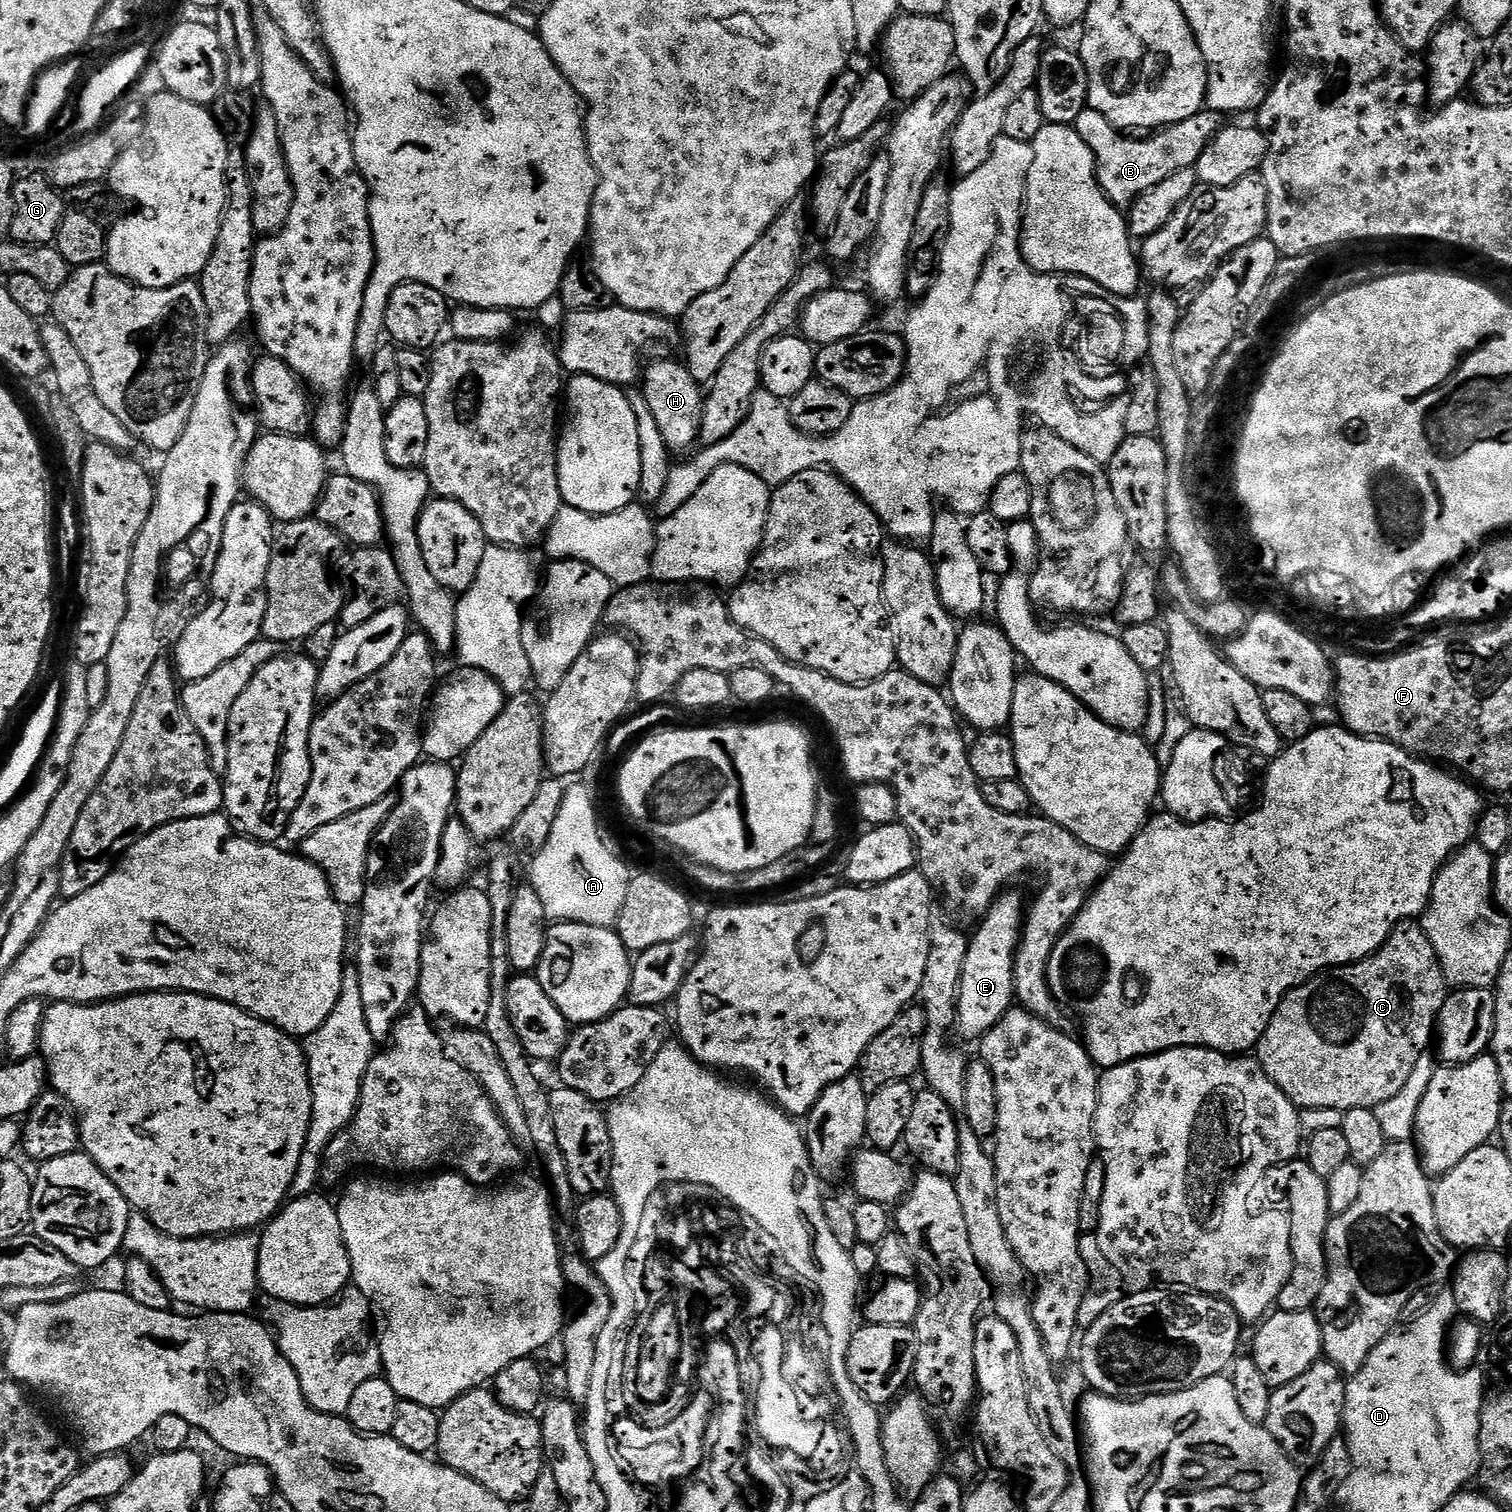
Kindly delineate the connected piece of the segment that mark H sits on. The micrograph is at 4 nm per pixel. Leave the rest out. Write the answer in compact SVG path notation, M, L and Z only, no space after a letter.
M679 359L676 360L652 360L649 364L647 361L642 372L642 389L646 403L658 424L658 434L662 434L662 438L665 439L665 446L672 454L684 452L692 443L697 443L700 435L700 423L704 421L704 402L706 399L701 385L697 384L687 367Z

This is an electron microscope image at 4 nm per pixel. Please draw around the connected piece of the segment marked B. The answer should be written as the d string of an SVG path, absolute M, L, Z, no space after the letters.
M1086 107L1078 116L1074 127L1082 138L1082 142L1086 142L1086 146L1090 146L1090 150L1094 154L1096 177L1106 194L1106 198L1110 198L1112 204L1124 210L1142 194L1146 194L1151 188L1158 186L1158 182L1162 182L1162 178L1170 178L1170 174L1178 174L1178 170L1195 168L1198 158L1202 158L1202 150L1206 150L1206 146L1210 146L1213 138L1226 127L1226 116L1222 112L1205 110L1194 114L1194 118L1186 118L1186 122L1169 124L1159 129L1155 134L1145 135L1148 136L1145 140L1135 140L1132 137L1135 135L1125 134L1121 129L1115 128L1105 116L1098 114L1098 110Z

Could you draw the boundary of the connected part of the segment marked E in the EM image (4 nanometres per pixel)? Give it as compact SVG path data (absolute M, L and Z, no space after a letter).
M1001 891L968 941L966 966L962 966L960 993L956 999L956 1028L972 1042L985 1036L1014 1004L1014 962L1022 939L1026 900L1024 904L1023 898L1012 891Z

